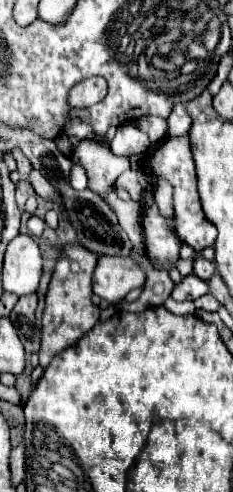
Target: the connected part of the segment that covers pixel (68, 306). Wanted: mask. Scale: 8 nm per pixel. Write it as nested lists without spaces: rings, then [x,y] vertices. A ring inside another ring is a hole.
[[[72,245],[72,255],[68,259],[58,259],[42,315],[42,345],[40,345],[40,365],[46,369],[50,359],[62,349],[74,345],[84,333],[88,333],[100,319],[100,309],[92,303],[92,273],[98,255],[84,249],[82,245]]]

